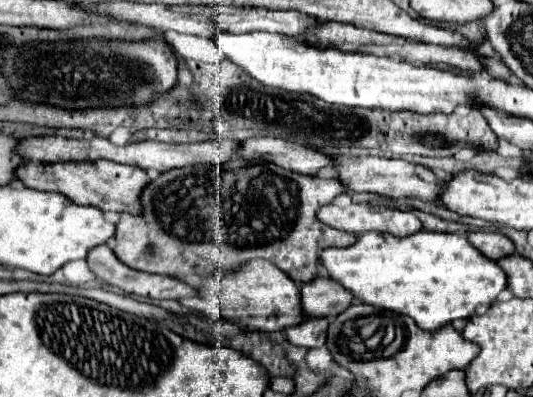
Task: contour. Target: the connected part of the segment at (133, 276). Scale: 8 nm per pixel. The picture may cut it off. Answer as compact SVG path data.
M99 246L89 252L89 268L97 274L97 278L105 280L109 286L117 286L127 294L137 296L149 296L157 300L181 300L199 296L195 288L189 284L175 280L171 276L159 276L159 274L143 274L139 270L133 270L115 256L115 252L109 246Z

